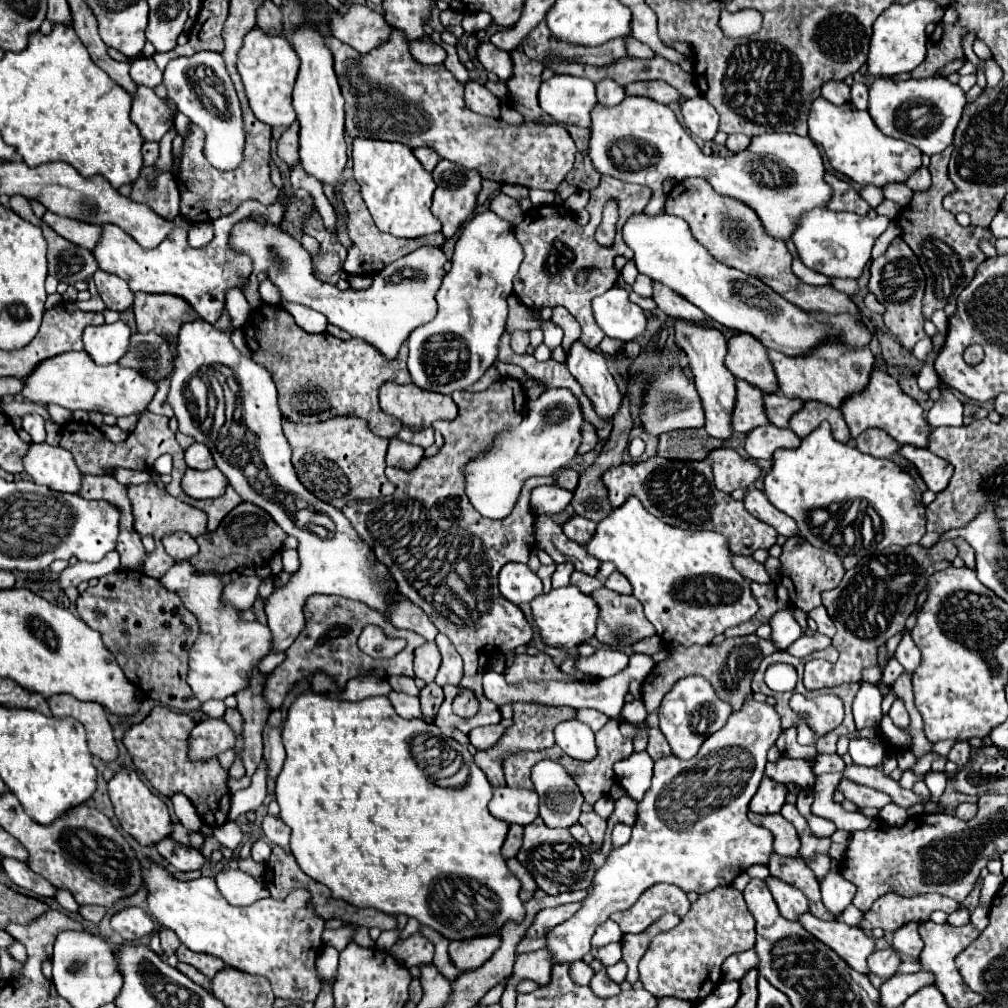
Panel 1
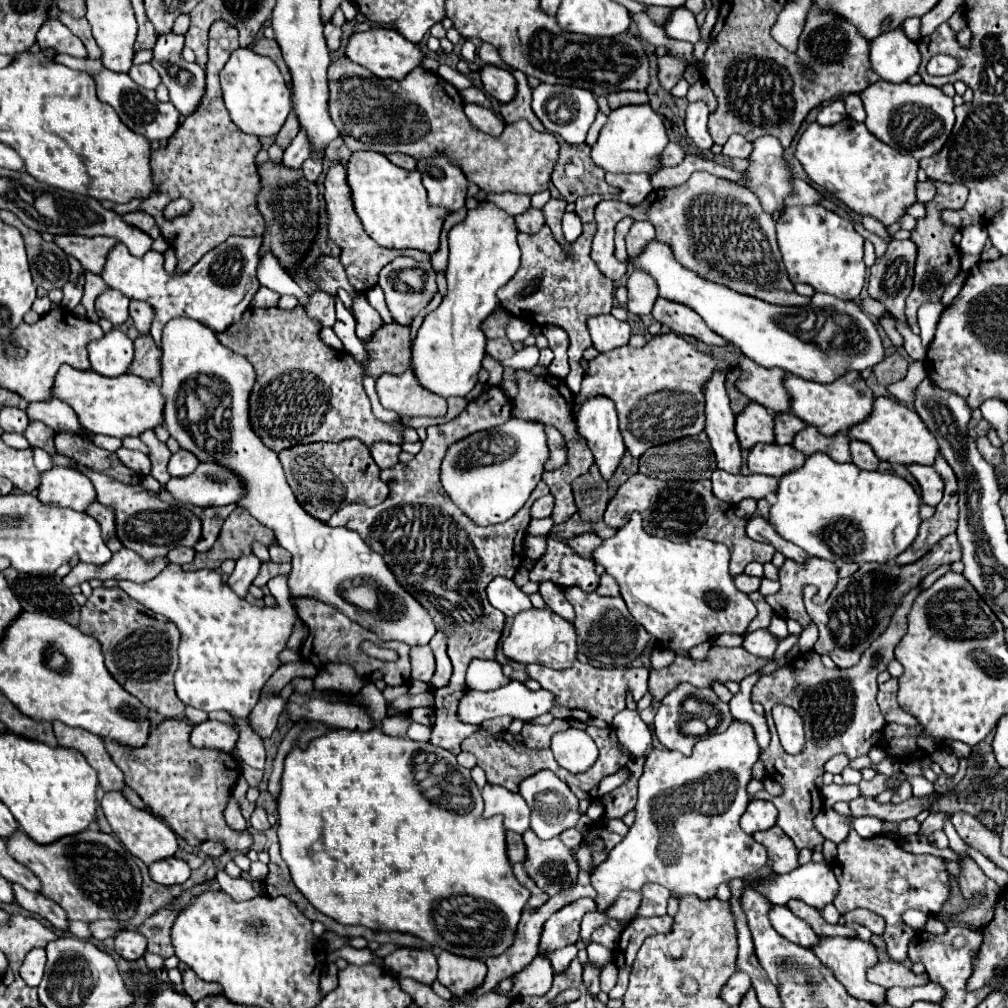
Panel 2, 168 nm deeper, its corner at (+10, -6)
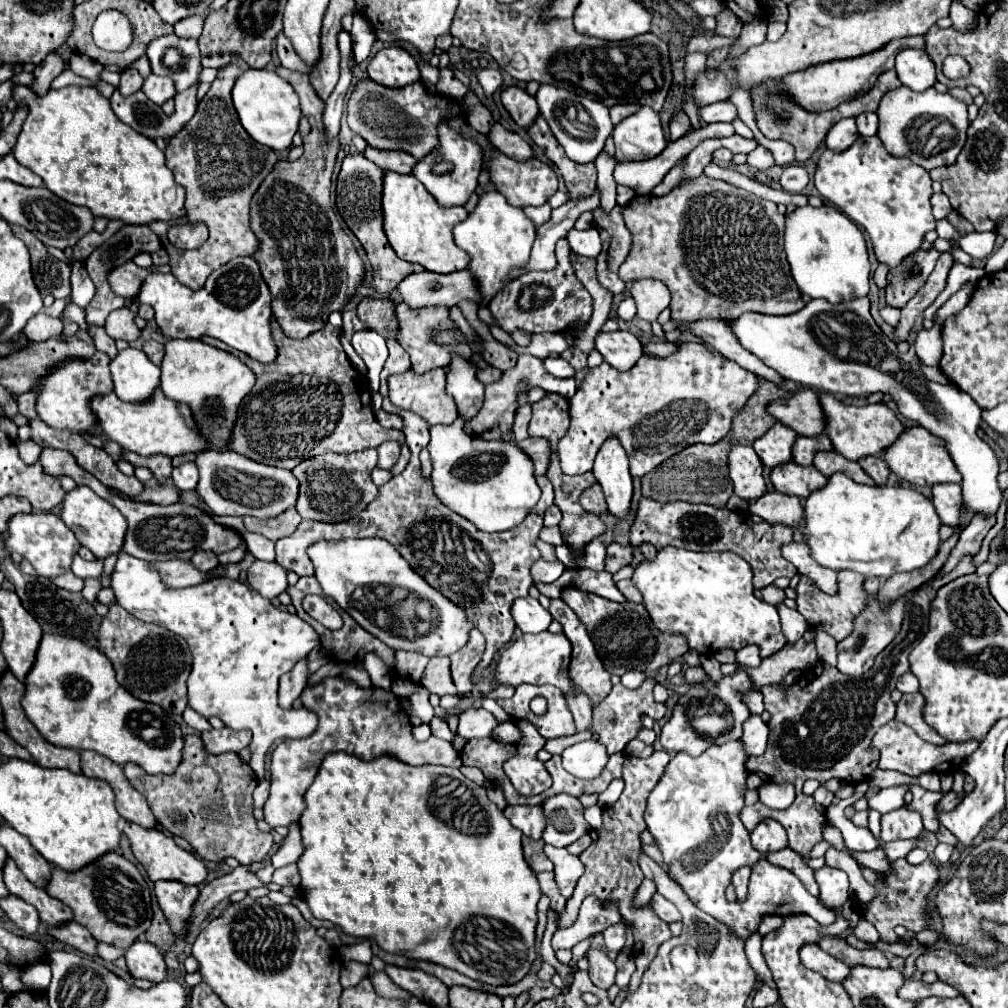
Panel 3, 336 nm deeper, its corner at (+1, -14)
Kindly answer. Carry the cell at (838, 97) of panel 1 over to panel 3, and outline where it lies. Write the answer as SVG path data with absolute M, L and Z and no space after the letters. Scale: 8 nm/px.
M855 118L839 120L837 124L833 124L833 128L825 136L827 148L833 148L835 152L841 152L841 150L849 148L849 144L853 144L853 140L857 140Z

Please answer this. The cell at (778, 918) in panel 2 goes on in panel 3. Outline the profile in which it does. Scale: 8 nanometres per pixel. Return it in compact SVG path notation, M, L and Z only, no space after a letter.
M803 944L799 954L801 954L801 962L805 968L819 972L821 976L825 976L833 982L841 982L849 974L847 964L843 964L841 960L823 952L817 944Z

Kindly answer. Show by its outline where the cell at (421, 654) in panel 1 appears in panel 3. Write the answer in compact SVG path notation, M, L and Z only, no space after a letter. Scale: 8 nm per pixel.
M431 658L423 672L421 684L429 692L439 694L439 696L457 694L457 690L453 688L453 680L449 676L449 658Z

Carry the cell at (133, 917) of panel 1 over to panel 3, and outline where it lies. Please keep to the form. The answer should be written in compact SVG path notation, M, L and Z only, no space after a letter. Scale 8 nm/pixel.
M135 940L125 952L125 960L133 978L145 978L151 982L165 980L167 966L161 950L155 944Z

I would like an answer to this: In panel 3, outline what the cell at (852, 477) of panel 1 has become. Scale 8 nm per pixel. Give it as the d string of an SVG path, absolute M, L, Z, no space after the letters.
M835 472L827 478L823 488L813 490L803 504L803 528L805 544L811 550L811 558L831 570L853 570L863 576L889 578L897 572L911 572L925 566L939 548L939 526L941 520L935 512L933 502L917 490L893 488L893 486L867 486L857 484L843 472Z

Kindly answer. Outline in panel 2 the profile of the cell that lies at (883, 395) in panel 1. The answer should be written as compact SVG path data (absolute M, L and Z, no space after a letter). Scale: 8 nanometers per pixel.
M886 396L876 398L872 416L868 420L864 420L864 424L852 426L852 430L848 430L848 438L856 438L856 440L862 440L862 442L870 444L874 454L880 460L886 460L890 464L932 466L936 456L938 456L938 442L928 432L928 428L920 420L920 416L916 416L916 412L912 408L906 408L900 402L896 402L892 398L886 398Z

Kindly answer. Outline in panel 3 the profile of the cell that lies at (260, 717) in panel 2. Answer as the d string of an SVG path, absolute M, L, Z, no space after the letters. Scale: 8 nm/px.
M299 660L293 670L289 670L285 676L281 676L279 682L279 706L283 710L289 710L293 706L293 702L301 696L301 692L307 686L307 660Z

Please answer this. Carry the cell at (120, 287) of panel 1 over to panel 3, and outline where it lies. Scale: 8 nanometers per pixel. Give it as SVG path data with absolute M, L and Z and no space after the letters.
M125 306L117 308L117 310L113 310L109 314L109 318L105 322L105 330L107 330L107 334L111 338L123 338L127 342L137 340L137 336L139 336L139 328L137 328L137 324L133 320L133 314Z

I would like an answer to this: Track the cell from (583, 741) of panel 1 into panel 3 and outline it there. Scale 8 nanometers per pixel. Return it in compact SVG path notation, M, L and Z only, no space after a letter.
M585 740L569 746L563 752L563 766L577 778L593 780L607 764L607 750L597 740Z

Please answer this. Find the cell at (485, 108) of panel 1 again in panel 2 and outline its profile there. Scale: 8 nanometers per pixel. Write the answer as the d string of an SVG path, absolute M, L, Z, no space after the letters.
M466 104L464 106L464 112L468 116L468 120L482 132L486 134L492 134L492 136L500 136L502 130L504 130L504 122L498 120L498 116L488 110L488 108L482 108L482 106L476 106L476 104Z

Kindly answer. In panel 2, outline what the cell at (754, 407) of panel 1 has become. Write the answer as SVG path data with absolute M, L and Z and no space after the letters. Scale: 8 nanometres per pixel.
M748 404L742 414L736 416L736 434L744 450L754 448L756 444L774 442L774 414L770 414L760 404Z

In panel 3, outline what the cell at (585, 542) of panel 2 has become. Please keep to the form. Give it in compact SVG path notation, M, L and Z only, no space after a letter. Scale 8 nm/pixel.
M609 544L607 546L607 556L605 556L605 570L615 574L621 566L631 562L631 550L627 546L619 546L619 544Z

